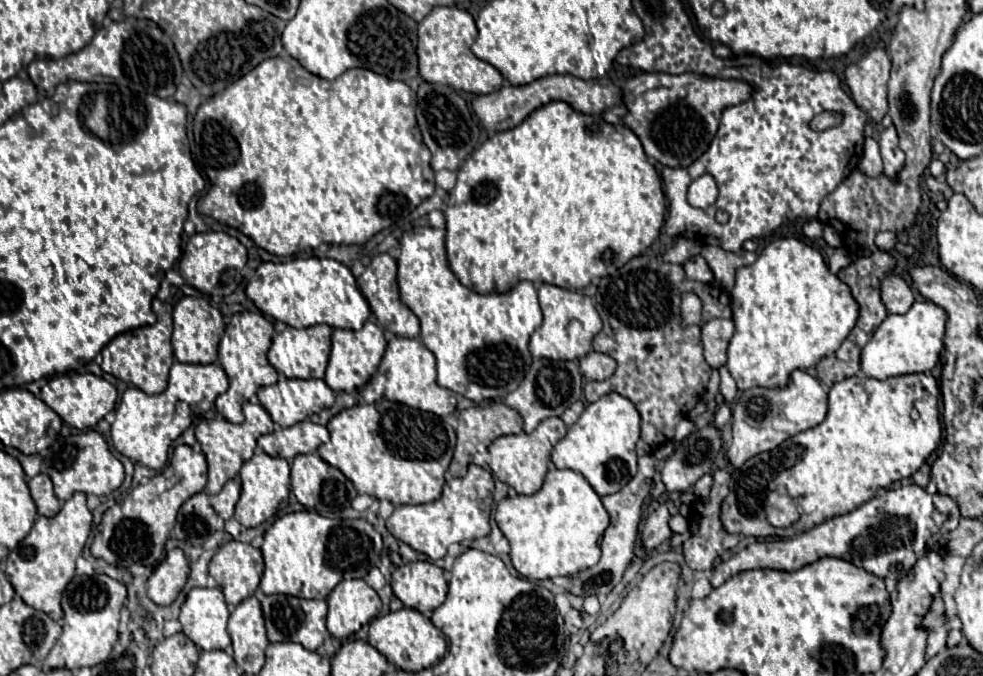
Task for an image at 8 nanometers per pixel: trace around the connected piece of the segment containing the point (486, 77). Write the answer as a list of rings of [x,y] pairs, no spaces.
[[[435,7],[421,23],[419,23],[419,73],[427,83],[449,85],[457,91],[467,93],[495,93],[503,85],[501,73],[489,65],[487,61],[477,59],[471,53],[471,43],[477,37],[477,27],[473,17],[457,7]]]

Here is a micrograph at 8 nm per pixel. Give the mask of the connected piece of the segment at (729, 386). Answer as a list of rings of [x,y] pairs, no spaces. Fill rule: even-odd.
[[[723,365],[723,367],[719,369],[719,373],[721,373],[721,395],[723,395],[725,401],[733,403],[735,397],[737,397],[737,387],[735,387],[735,381],[733,381],[733,377],[731,377],[731,373],[729,373],[729,369],[727,369],[727,365]]]

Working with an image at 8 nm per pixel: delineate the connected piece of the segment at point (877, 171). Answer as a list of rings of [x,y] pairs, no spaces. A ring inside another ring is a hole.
[[[865,139],[865,149],[863,149],[863,159],[859,163],[859,169],[865,171],[869,177],[877,177],[883,173],[883,161],[879,153],[879,145],[875,139]]]

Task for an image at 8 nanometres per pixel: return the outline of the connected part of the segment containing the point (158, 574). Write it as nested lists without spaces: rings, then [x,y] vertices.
[[[181,549],[167,553],[165,561],[153,571],[147,583],[147,595],[157,605],[171,605],[189,579],[189,559]]]

